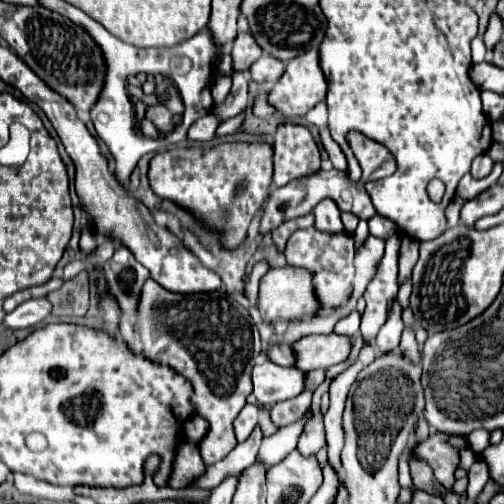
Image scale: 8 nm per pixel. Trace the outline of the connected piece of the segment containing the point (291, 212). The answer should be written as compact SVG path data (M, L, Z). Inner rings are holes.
M320 170L318 174L310 176L310 178L300 178L298 182L288 182L286 186L282 188L276 188L272 192L272 196L268 198L264 210L262 210L262 220L260 220L260 228L258 232L260 234L266 234L266 232L272 232L276 226L280 226L282 222L290 220L290 218L298 218L298 216L304 216L308 212L312 212L312 208L322 200L322 198L334 198L334 202L338 202L340 210L344 212L352 212L356 214L358 218L372 218L376 214L376 208L368 196L368 192L364 190L364 180L358 180L358 182L352 182L348 178L346 172L340 172L340 170L330 170L330 172L324 172Z

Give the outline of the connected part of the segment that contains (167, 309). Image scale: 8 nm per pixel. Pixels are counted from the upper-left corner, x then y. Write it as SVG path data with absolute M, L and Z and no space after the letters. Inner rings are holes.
M148 278L142 286L138 310L136 310L136 326L142 340L142 356L154 364L168 366L180 376L188 378L192 384L192 406L194 412L208 422L208 432L198 442L200 456L206 466L220 462L234 450L236 436L234 436L234 418L246 406L246 398L252 394L252 368L256 364L258 354L262 352L260 336L254 332L254 324L250 312L238 304L232 294L226 290L216 290L208 294L174 294L158 286L152 278Z

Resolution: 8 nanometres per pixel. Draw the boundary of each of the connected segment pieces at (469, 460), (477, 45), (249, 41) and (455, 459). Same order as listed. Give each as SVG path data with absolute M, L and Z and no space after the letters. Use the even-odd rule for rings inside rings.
M458 438L458 446L462 446L462 466L460 466L460 468L468 470L468 468L476 462L476 454L474 454L474 450L470 448L470 444L468 444L466 440L462 440L462 438Z
M476 36L472 40L472 62L482 62L482 60L486 60L486 46L484 46L482 38Z
M244 32L244 34L238 34L236 40L232 42L230 54L234 58L234 70L248 70L262 56L262 48L258 46L252 34Z
M434 432L424 442L418 442L412 446L412 456L426 462L434 478L446 488L452 490L456 478L454 472L460 466L460 450L450 444L452 434L446 432Z

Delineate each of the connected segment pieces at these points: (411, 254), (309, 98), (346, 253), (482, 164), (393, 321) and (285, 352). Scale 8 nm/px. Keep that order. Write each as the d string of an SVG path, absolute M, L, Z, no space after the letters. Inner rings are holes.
M404 238L402 240L402 246L400 246L400 258L398 258L398 286L404 284L410 274L412 274L412 268L418 260L418 240L414 238Z
M316 50L300 54L288 66L284 76L272 88L268 102L288 116L304 116L320 100L326 98L328 82L320 68Z
M316 226L304 228L304 230L296 230L288 242L286 242L286 250L284 250L286 262L290 266L302 266L314 272L314 288L318 294L318 300L322 302L322 310L320 314L328 314L334 308L340 308L342 304L348 302L350 294L352 294L352 280L354 280L354 236L348 232L338 232L338 234L330 234L330 232L322 232Z
M480 154L478 158L474 158L470 172L474 178L486 178L492 172L492 166L494 166L492 158L488 154Z
M394 302L394 308L392 312L388 314L388 320L386 324L380 328L378 336L376 336L376 346L378 350L392 350L394 346L400 344L400 334L404 330L404 322L402 322L402 310L400 310L400 304Z
M276 344L268 350L268 358L274 362L274 364L280 364L280 366L294 366L296 364L296 354L292 350L292 346L288 344Z

